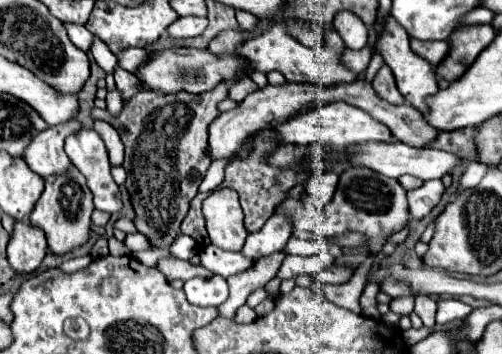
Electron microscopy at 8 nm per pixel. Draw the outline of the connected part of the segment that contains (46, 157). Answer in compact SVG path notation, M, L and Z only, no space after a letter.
M73 119L70 123L56 125L56 127L50 127L50 129L38 133L32 139L32 143L28 145L28 149L24 153L24 161L42 179L60 177L72 165L72 161L64 153L64 139L82 127L79 120Z

